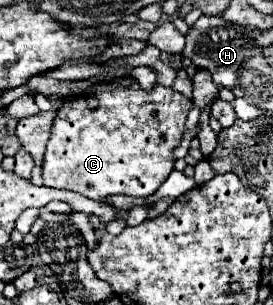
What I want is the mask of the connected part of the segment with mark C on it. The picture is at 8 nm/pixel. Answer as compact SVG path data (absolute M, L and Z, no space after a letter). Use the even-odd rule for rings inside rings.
M134 78L108 82L108 86L106 82L100 84L96 98L100 104L96 110L88 110L86 100L76 98L64 102L62 110L58 112L42 164L44 186L72 190L98 202L110 194L128 194L140 198L152 196L164 184L168 174L174 170L172 150L182 140L186 128L186 116L192 108L192 102L180 92L164 86L156 86L152 92L144 92Z

